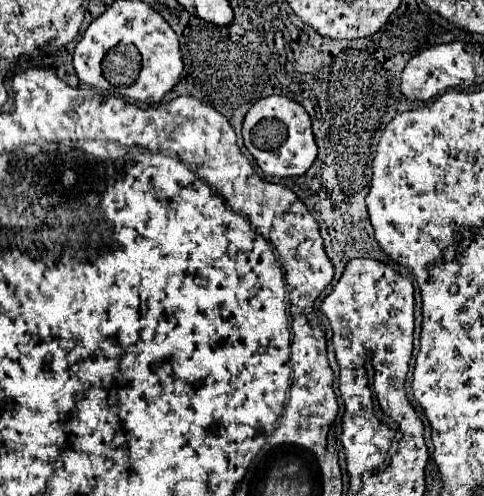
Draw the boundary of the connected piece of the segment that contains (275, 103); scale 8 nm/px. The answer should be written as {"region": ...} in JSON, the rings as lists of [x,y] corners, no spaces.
{"region":[[[270,95],[250,107],[244,119],[242,137],[258,167],[272,177],[304,175],[316,159],[316,141],[312,135],[308,113],[300,103],[282,95]]]}

